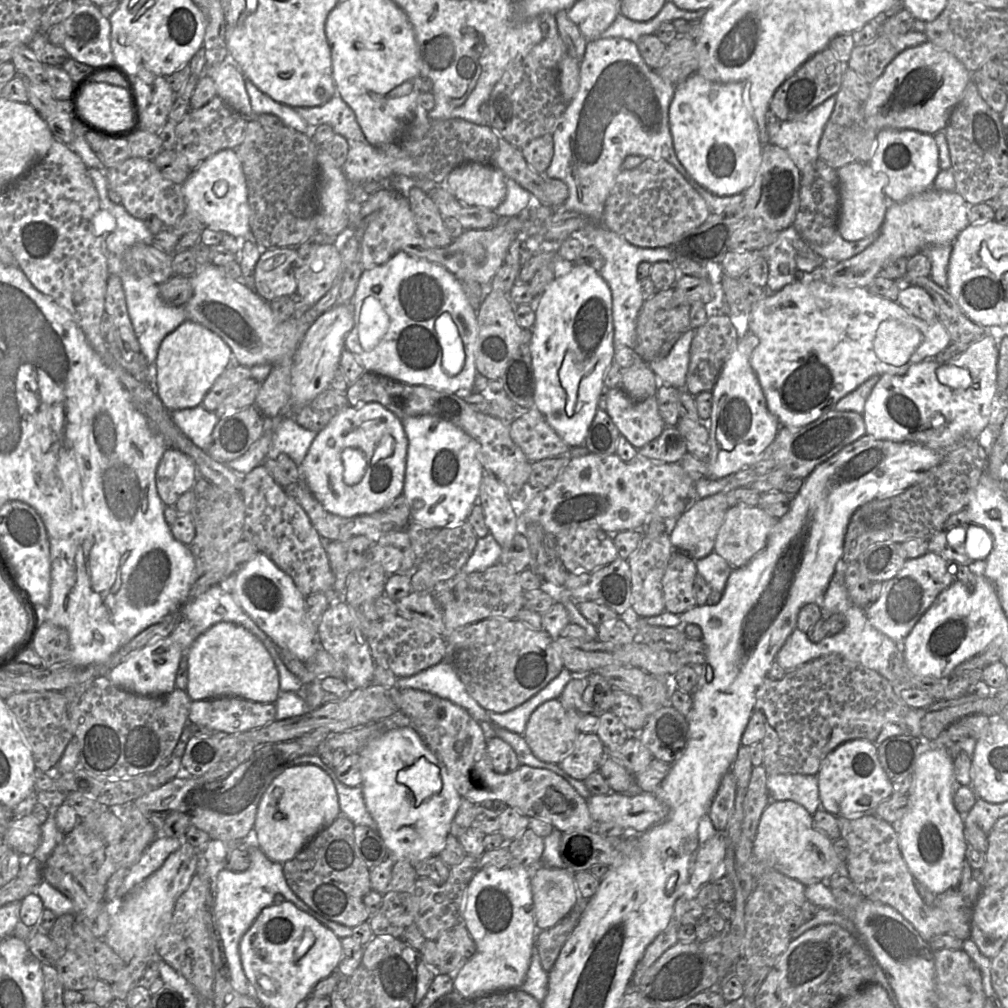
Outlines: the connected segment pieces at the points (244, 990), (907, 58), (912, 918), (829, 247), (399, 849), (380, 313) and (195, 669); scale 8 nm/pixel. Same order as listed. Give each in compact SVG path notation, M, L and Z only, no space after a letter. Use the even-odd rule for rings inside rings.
M253 840L239 842L234 849L246 849L250 856L250 866L243 872L235 872L228 868L219 871L217 875L217 894L214 906L214 919L221 938L230 972L230 983L233 989L245 996L255 998L255 990L248 981L241 964L239 944L243 935L250 928L260 912L274 905L274 897L281 894L286 901L316 919L321 925L331 930L338 938L343 939L352 935L352 928L326 920L301 899L288 886L283 874L283 864L268 859Z
M927 41L900 52L885 68L883 74L870 85L871 92L864 104L865 119L877 132L884 129L914 130L935 135L945 131L950 116L960 103L972 73L953 54Z
M874 814L837 819L841 837L849 847L846 860L848 877L865 899L894 908L926 942L938 935L955 936L961 940L970 938L972 915L984 887L982 881L972 878L962 890L949 889L936 895L934 904L928 906L914 887L914 877L902 857L893 825Z
M876 231L862 240L846 241L838 234L838 232L836 232L835 236L829 243L825 245L810 244L810 247L828 263L840 262L848 260L863 252L872 245L870 243L875 241L879 234L880 231Z
M411 727L390 730L372 739L359 753L361 789L366 808L378 827L378 834L394 861L415 864L444 849L452 821L460 806L461 795L455 789L446 767Z
M399 251L385 264L362 272L352 299L352 307L354 325L345 338L345 348L357 358L366 372L379 374L409 385L427 386L449 393L473 391L475 377L478 373L475 364L478 336L477 311L469 303L461 281L447 269L426 259L411 257L403 251Z
M219 622L202 633L188 651L188 684L186 689L192 701L217 697L238 697L253 702L275 704L279 690L279 674L263 643L242 626Z

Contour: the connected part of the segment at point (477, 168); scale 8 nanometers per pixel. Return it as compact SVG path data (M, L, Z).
M471 162L453 169L445 179L445 186L467 206L494 210L506 196L505 179L499 169Z

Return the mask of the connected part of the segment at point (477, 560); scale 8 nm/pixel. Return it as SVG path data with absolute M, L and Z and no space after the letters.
M488 533L484 538L478 538L474 551L462 569L447 582L454 586L474 572L483 572L498 563L502 552L501 546L495 538Z

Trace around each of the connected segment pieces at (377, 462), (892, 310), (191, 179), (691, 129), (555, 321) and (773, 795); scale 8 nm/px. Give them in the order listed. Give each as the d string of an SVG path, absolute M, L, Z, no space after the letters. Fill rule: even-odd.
M369 402L359 406L348 406L335 415L330 422L317 433L307 455L300 466L302 478L314 497L323 508L334 515L351 518L359 515L369 515L384 510L398 496L402 495L406 472L408 440L402 421L380 403ZM345 448L360 449L366 459L366 470L362 479L353 485L344 481L344 466L342 451Z
M805 272L804 277L784 286L781 290L770 293L761 299L748 314L749 331L758 338L758 344L750 355L750 365L763 390L768 410L777 417L781 426L790 428L803 427L822 414L833 410L837 402L858 388L869 378L884 374L903 375L913 364L934 359L951 343L950 336L939 319L925 321L914 317L897 301L891 301L871 294L865 287L835 287L827 284L816 273Z
M236 149L221 150L201 162L182 184L182 191L186 212L194 214L205 227L234 237L251 232L247 183Z
M694 73L677 84L669 107L677 158L701 186L719 195L744 193L762 161L762 145L743 83L717 83Z
M574 265L565 275L555 277L540 297L536 298L535 322L531 331L530 353L535 379L534 407L570 448L584 446L598 409L599 396L605 389L605 372L614 361L612 294L609 285L592 267Z
M769 775L767 789L771 801L796 802L805 808L810 815L821 809L816 775Z

